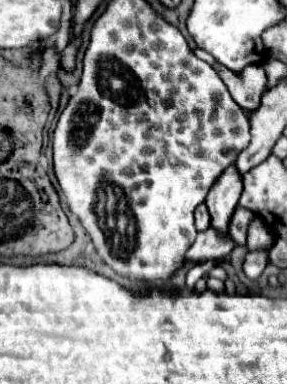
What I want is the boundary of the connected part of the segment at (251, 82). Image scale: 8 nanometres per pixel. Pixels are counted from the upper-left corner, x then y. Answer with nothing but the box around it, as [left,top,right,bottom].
[194,48,268,110]

